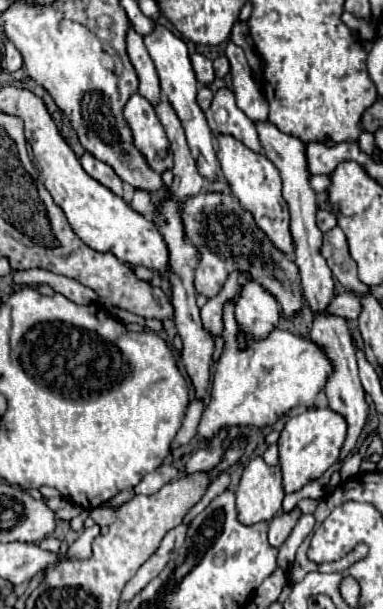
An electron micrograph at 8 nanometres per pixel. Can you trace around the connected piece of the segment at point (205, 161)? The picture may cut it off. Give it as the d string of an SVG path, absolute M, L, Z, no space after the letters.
M158 25L156 33L160 35L160 39L154 39L154 35L146 35L144 45L146 45L146 49L148 49L148 53L150 53L150 57L156 65L156 71L158 71L158 77L160 77L160 89L162 89L164 95L168 95L168 103L172 105L178 119L182 121L188 147L192 151L192 157L196 159L198 173L206 181L214 181L218 177L218 159L216 159L216 151L214 151L214 145L212 145L214 135L212 135L212 131L206 123L204 111L196 103L198 81L196 81L196 75L194 75L194 69L192 69L192 63L190 63L190 57L188 57L188 47L180 37L170 33L166 27Z

